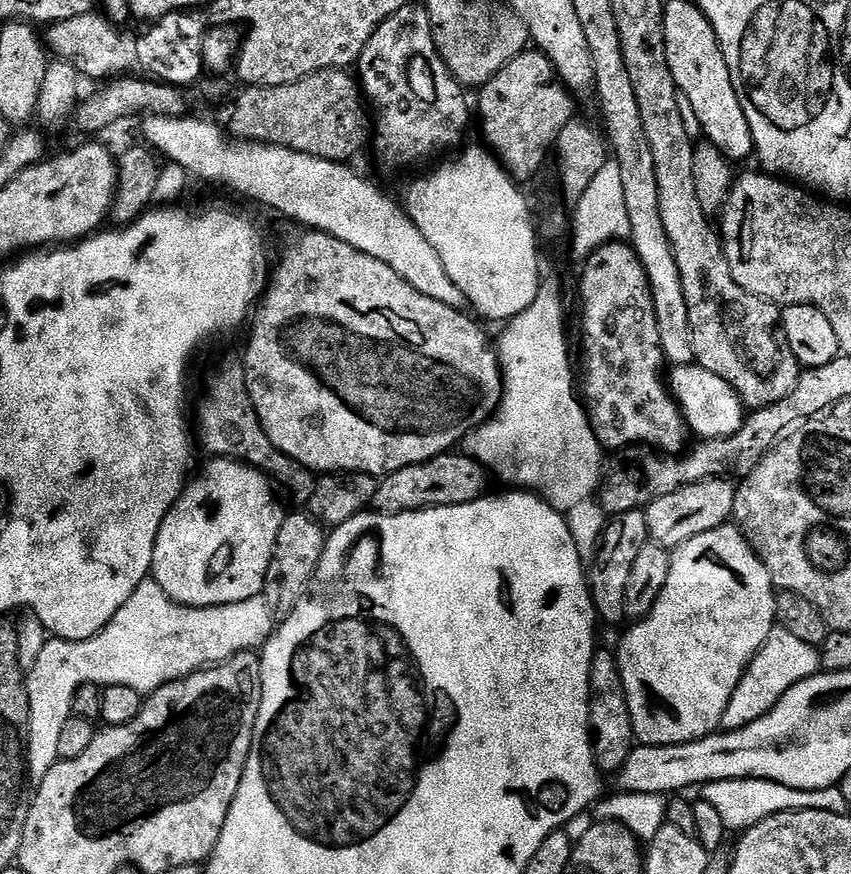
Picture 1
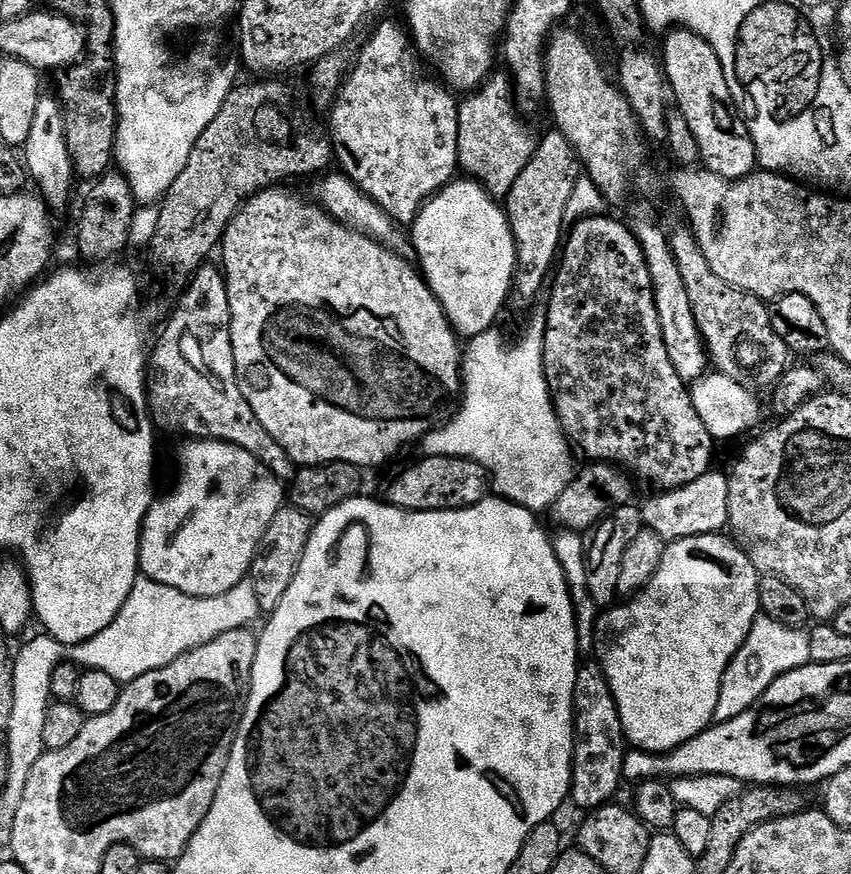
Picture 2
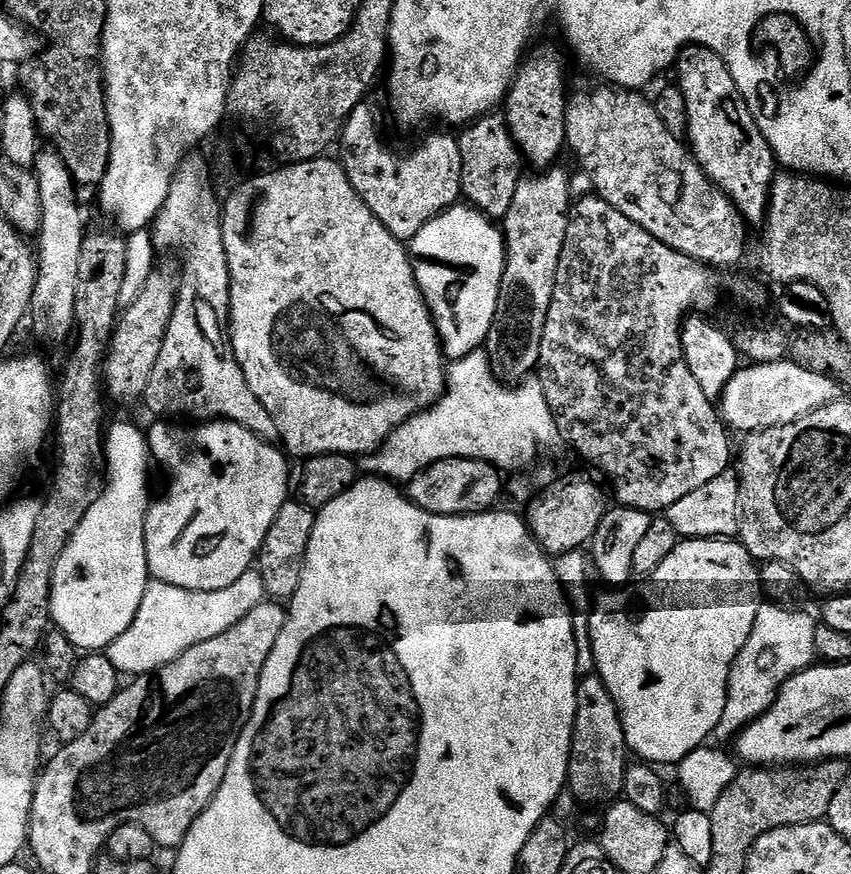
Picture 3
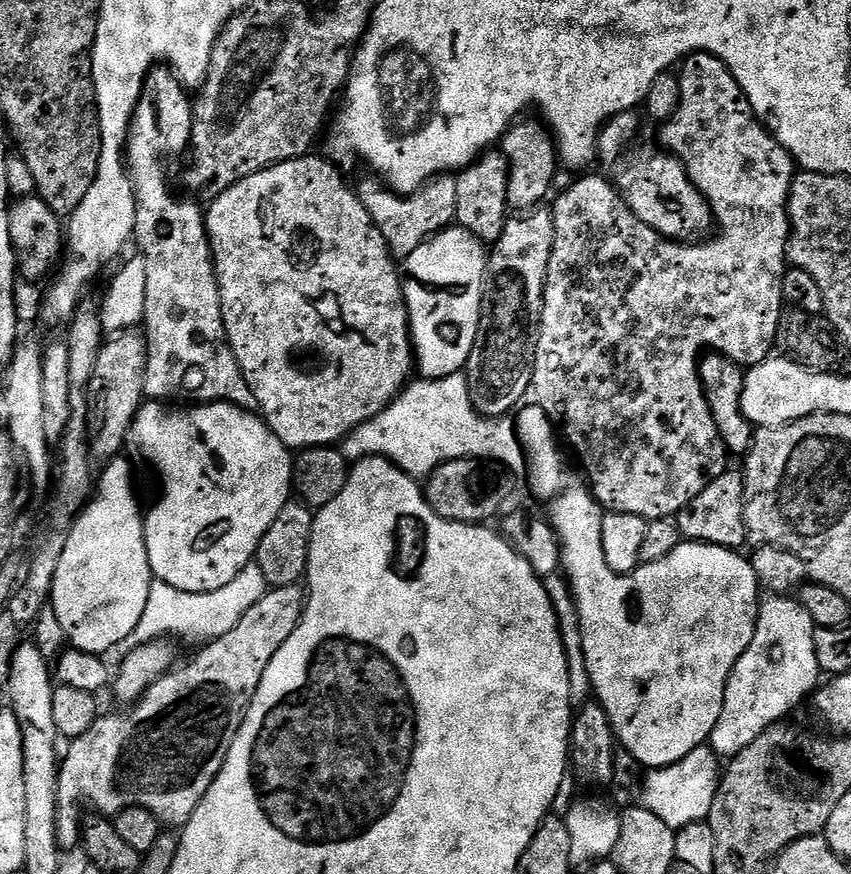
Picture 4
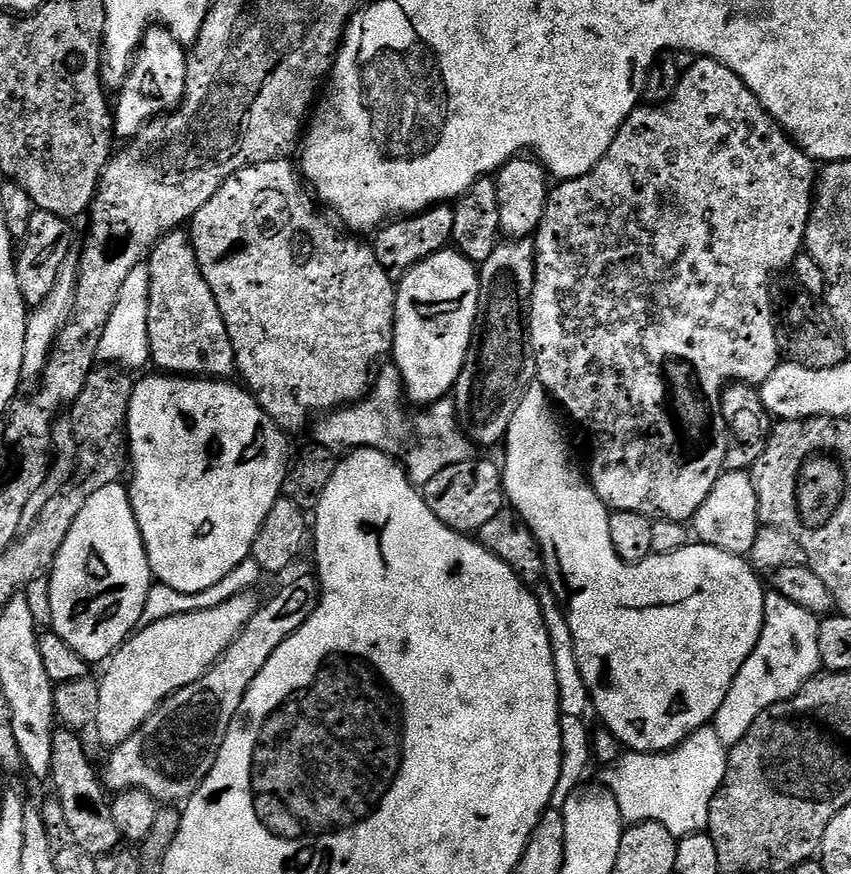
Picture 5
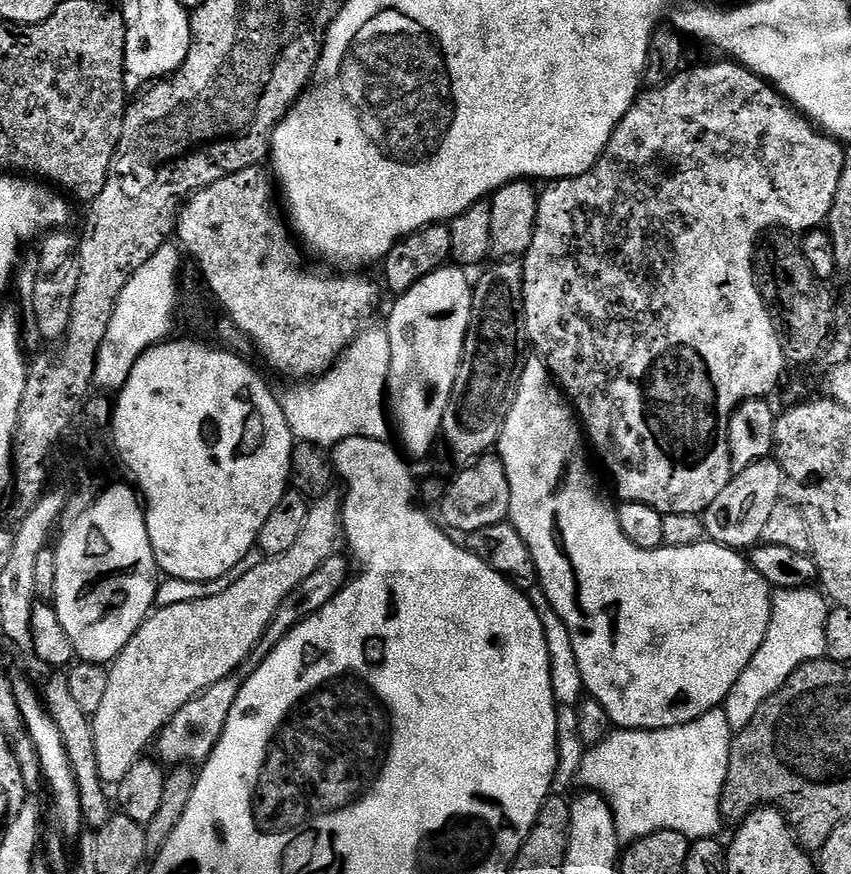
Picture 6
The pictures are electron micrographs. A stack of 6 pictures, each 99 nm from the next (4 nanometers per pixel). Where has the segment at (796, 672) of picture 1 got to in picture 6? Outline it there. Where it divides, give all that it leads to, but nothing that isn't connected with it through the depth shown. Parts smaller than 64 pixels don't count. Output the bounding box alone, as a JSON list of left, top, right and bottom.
[722,587,830,733]

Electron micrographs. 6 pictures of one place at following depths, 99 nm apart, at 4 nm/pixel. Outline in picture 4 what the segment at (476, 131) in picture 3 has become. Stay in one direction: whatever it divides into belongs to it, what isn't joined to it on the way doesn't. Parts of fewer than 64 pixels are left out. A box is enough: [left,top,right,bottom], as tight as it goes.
[456,150,510,246]

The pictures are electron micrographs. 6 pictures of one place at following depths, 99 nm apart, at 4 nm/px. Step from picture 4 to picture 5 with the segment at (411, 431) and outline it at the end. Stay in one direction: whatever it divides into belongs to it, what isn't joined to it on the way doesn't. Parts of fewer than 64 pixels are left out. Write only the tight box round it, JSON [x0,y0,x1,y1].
[315,363,474,486]

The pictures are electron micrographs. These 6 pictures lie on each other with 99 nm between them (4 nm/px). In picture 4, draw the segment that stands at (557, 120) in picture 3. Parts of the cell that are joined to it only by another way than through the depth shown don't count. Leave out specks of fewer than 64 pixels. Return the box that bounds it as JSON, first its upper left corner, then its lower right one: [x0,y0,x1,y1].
[502,118,558,210]

